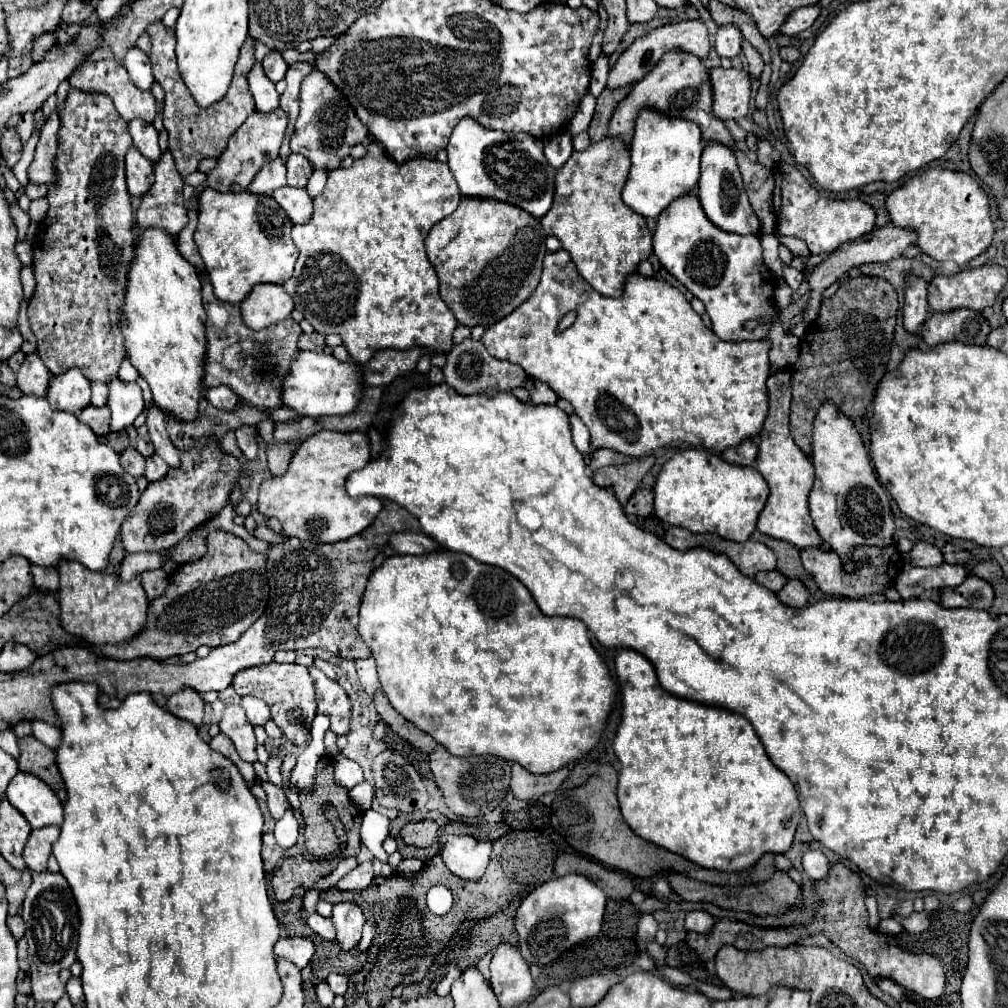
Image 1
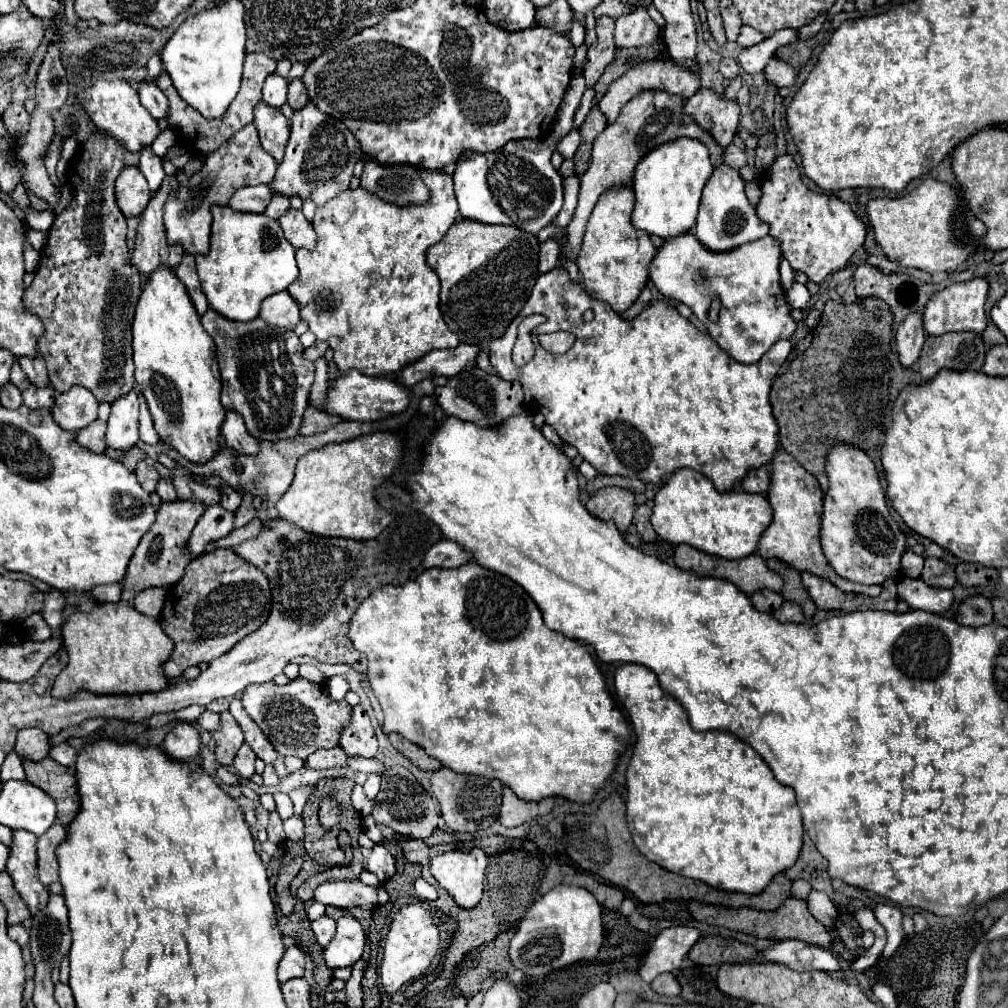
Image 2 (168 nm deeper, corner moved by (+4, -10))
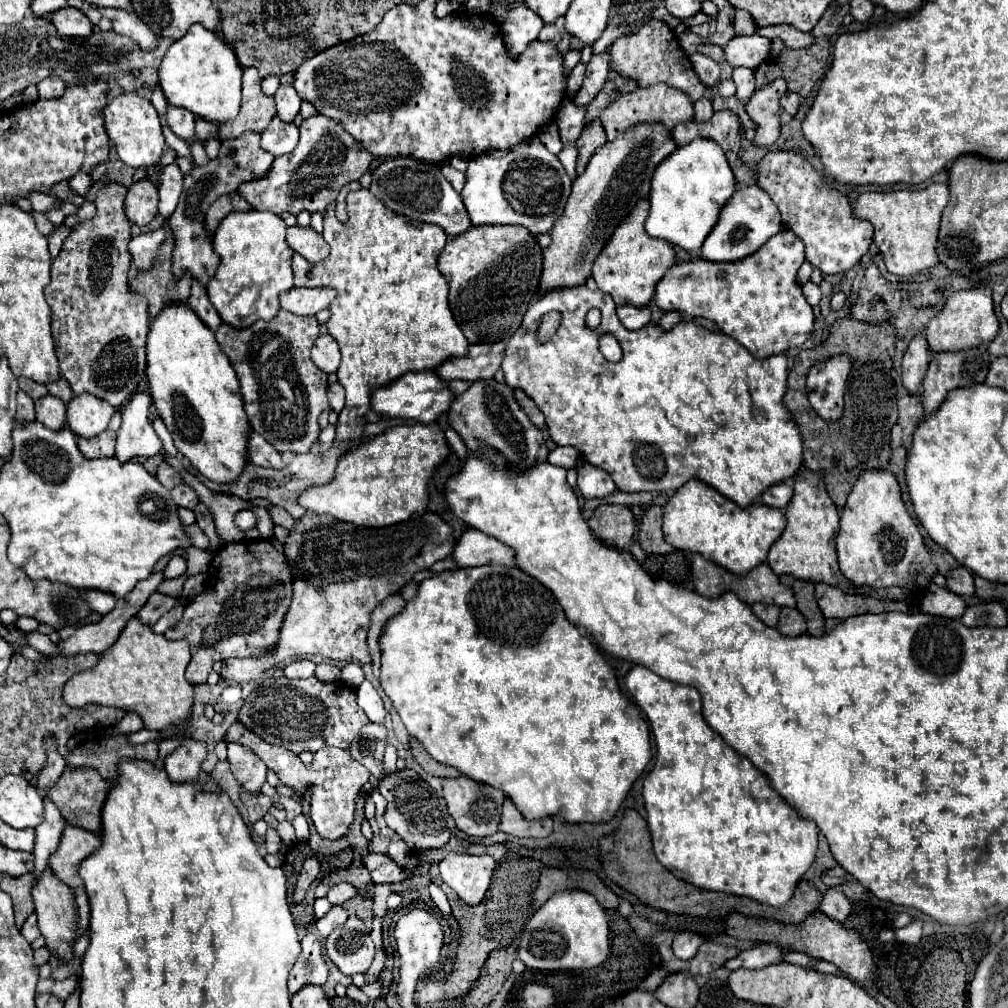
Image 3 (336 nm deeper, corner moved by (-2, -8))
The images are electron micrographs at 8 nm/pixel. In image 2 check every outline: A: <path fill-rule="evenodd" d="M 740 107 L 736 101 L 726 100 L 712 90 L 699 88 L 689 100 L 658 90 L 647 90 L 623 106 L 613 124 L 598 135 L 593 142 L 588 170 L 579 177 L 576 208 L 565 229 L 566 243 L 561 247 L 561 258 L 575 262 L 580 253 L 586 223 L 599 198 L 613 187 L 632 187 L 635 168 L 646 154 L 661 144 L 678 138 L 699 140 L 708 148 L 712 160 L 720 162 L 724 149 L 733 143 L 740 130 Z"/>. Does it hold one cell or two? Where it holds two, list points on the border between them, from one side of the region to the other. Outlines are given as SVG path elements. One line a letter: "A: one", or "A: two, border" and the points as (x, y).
A: two, border (685, 101), (682, 109), (723, 149)

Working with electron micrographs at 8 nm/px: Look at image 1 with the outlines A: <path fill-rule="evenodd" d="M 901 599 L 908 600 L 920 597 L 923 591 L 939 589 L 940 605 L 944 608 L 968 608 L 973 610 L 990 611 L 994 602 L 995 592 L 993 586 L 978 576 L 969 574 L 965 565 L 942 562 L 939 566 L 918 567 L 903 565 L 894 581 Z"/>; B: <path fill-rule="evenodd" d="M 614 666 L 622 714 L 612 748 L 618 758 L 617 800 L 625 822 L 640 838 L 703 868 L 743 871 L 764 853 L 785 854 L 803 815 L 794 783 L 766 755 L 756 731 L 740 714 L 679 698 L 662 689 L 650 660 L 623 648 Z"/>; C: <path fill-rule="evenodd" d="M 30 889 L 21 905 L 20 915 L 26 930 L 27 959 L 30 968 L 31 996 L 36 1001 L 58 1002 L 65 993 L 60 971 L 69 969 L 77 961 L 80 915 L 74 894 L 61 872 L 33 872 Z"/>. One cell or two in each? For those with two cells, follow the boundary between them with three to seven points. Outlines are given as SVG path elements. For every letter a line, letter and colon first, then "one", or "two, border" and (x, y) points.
A: two, border (969, 575), (952, 588), (946, 586), (939, 589)
B: one
C: one

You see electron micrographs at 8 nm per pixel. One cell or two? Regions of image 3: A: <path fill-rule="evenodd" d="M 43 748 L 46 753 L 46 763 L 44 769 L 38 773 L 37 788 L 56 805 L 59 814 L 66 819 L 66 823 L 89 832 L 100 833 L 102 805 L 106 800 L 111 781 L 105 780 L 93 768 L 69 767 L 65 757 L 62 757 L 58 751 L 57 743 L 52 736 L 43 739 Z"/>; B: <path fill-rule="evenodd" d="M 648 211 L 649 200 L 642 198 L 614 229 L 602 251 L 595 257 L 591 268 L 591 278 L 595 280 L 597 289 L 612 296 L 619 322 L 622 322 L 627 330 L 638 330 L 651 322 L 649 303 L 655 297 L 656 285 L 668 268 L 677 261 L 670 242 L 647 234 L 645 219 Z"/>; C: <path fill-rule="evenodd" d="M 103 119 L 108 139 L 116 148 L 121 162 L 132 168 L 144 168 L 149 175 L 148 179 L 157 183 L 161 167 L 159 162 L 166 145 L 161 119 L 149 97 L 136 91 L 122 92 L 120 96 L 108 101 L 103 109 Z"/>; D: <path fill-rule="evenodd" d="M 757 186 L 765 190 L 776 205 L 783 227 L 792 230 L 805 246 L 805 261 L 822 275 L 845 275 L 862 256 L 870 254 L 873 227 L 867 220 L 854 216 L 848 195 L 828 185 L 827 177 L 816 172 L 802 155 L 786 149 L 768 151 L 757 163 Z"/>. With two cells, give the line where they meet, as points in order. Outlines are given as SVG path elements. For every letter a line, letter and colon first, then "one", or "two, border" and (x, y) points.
A: two, border (68, 766), (55, 780), (43, 793)
B: two, border (648, 305), (625, 304), (617, 307)
C: one
D: one

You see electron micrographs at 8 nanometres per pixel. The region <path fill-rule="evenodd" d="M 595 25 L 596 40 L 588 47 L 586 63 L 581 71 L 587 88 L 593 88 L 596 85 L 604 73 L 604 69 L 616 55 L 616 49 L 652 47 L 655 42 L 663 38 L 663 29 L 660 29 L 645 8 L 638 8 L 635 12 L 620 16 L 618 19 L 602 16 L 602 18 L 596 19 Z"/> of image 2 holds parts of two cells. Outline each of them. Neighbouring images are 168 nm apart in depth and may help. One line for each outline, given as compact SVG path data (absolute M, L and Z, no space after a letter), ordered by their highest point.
M645 8L615 19L614 44L616 49L652 47L663 38L663 29L650 17Z
M602 16L596 19L596 40L588 47L586 63L581 71L587 88L593 88L600 76L604 73L606 66L616 55L614 44L615 19Z

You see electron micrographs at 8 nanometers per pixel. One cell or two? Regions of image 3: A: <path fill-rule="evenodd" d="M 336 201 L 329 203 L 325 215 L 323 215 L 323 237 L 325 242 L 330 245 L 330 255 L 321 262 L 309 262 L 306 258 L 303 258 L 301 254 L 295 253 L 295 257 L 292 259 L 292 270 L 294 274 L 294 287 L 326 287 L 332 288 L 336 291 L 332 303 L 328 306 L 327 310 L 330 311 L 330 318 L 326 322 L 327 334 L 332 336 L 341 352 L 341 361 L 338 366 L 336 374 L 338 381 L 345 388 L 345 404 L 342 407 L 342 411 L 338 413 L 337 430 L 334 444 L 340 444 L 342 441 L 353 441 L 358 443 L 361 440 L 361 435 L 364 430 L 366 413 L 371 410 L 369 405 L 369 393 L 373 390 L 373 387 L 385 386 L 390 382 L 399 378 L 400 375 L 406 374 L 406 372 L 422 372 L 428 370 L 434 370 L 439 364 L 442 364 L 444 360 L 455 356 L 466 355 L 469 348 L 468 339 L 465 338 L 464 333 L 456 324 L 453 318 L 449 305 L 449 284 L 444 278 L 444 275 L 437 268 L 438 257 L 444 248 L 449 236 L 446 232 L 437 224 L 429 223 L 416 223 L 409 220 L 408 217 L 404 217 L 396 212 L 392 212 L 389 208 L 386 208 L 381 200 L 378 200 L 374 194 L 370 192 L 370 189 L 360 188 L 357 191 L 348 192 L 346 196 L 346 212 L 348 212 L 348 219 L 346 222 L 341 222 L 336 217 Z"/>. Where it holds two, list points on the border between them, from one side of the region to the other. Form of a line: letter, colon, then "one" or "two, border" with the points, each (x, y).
A: one

